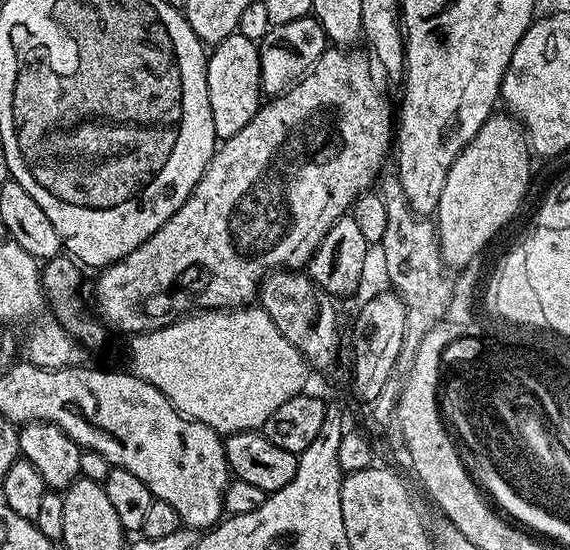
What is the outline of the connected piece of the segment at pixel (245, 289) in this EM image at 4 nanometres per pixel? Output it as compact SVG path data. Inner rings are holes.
M339 46L327 47L326 53L314 63L314 67L311 68L301 80L295 80L285 92L273 98L267 99L265 103L259 107L257 114L255 114L255 116L252 118L252 122L248 122L248 126L244 126L244 130L240 130L240 134L232 134L232 138L223 140L217 145L215 154L210 159L209 166L206 167L205 174L202 175L200 182L192 190L190 197L184 202L184 206L180 206L180 210L176 210L176 214L172 214L172 218L168 218L168 222L164 222L164 226L160 226L160 230L156 230L156 234L152 234L152 238L148 238L148 242L144 242L139 248L132 250L132 254L128 254L123 258L123 260L118 260L114 264L110 264L108 267L101 269L101 271L97 273L98 281L96 281L94 284L95 305L93 304L93 307L96 309L97 315L101 317L101 319L105 321L105 323L109 325L111 329L119 328L119 330L122 332L130 332L129 334L145 334L148 332L156 332L158 329L165 326L165 324L169 324L171 320L179 319L189 313L197 312L203 308L241 308L249 305L251 301L253 301L250 300L253 298L253 296L255 299L255 297L259 295L262 286L262 279L269 276L271 272L277 272L279 270L302 270L309 265L312 254L318 248L319 242L321 242L321 240L323 240L328 234L330 227L332 227L332 225L338 221L340 217L347 215L347 213L353 209L354 201L357 200L362 193L371 191L373 184L370 183L372 183L374 179L374 183L379 179L380 173L383 171L383 169L381 170L382 163L385 162L386 155L388 155L389 152L391 155L392 152L392 122L390 126L390 104L388 101L386 101L385 94L381 92L383 89L380 87L380 84L373 81L372 75L369 74L369 62L367 57L363 55L362 52L358 53L352 51L356 50L347 50L345 47Z

